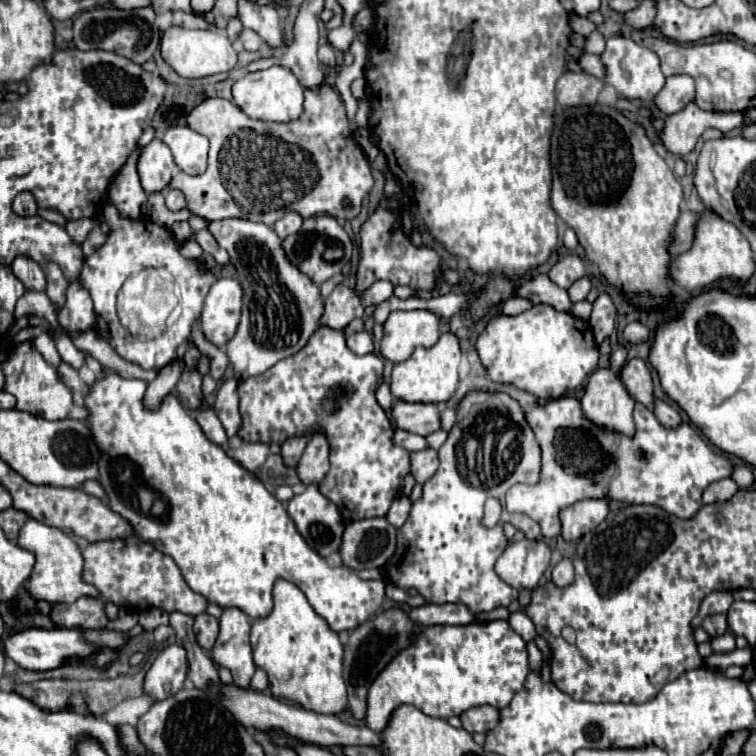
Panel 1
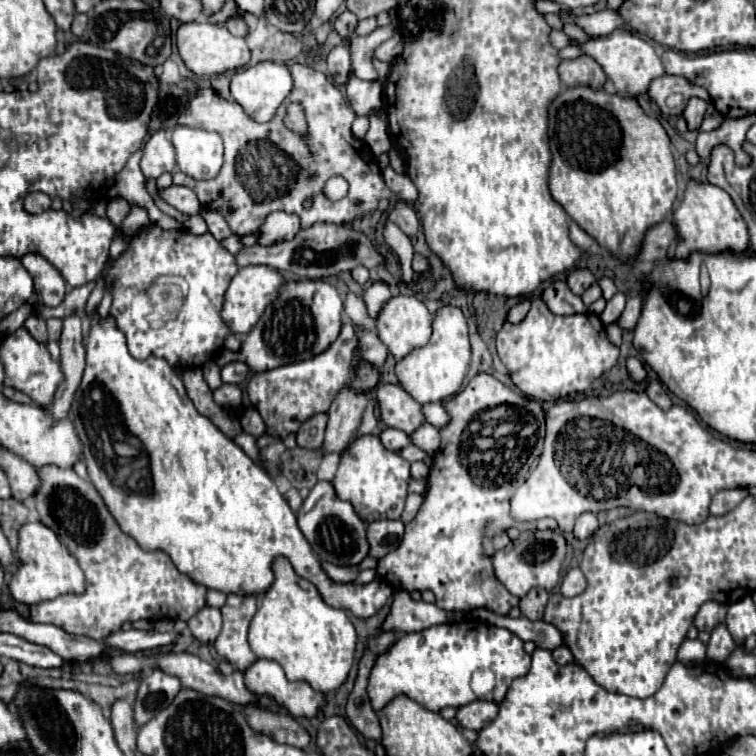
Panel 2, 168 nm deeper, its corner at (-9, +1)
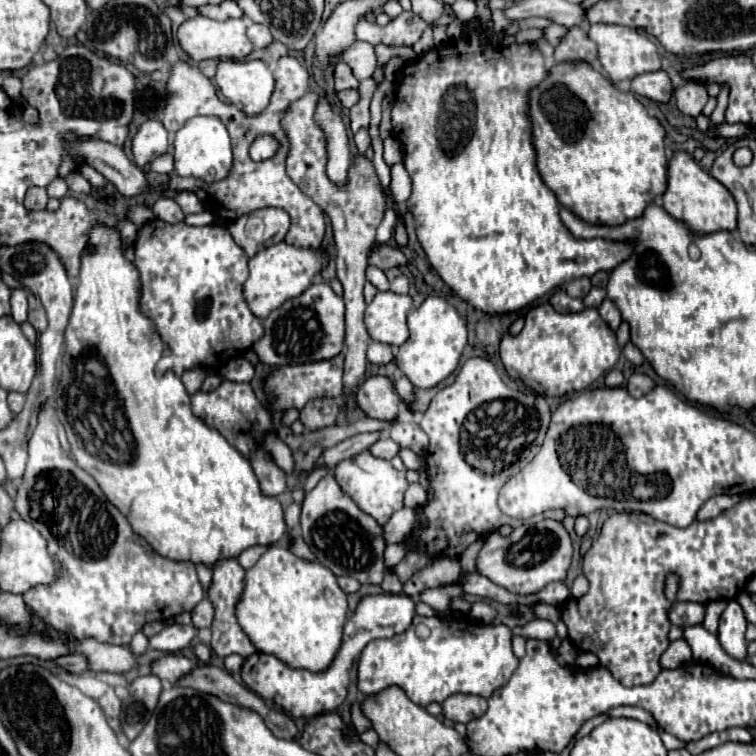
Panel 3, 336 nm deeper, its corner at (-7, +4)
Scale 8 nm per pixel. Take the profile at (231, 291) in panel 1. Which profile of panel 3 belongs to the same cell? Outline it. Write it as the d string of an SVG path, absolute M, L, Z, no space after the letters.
M286 242L260 250L248 262L250 276L244 282L244 300L246 300L248 308L252 310L252 314L256 318L260 318L260 320L266 318L270 314L270 310L278 308L286 300L302 294L312 284L312 278L322 270L322 266L326 262L328 262L326 256L320 256L318 252L314 252L310 248L294 248Z

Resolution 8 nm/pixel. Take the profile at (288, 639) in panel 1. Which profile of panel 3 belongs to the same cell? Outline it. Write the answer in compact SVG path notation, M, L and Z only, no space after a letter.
M276 544L270 546L246 572L246 586L236 606L236 616L238 624L248 634L258 652L276 656L280 662L288 664L288 668L324 672L342 646L342 630L348 620L348 604L346 594L336 584L336 576L326 566L318 562L306 562L294 556L286 546Z

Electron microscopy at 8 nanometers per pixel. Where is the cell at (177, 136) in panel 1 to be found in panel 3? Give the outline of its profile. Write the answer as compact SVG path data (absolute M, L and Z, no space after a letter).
M214 116L188 120L174 136L174 170L178 176L194 176L204 182L222 180L232 166L232 150L226 126Z

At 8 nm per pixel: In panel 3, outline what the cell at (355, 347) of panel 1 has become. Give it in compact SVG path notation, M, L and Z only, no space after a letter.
M370 342L368 346L368 360L372 364L388 364L394 360L392 356L392 346L382 344L382 342Z

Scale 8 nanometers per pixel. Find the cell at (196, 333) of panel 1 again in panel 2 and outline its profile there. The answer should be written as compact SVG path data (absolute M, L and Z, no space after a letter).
M232 361L232 363L228 363L224 369L222 369L222 381L224 383L242 383L244 379L246 379L246 375L248 375L248 365L246 363L242 363L242 361Z

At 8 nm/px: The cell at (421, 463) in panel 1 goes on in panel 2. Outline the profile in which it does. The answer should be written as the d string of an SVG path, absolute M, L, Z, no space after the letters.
M408 443L408 445L406 445L406 447L402 447L402 449L398 449L396 453L398 453L400 457L404 457L406 461L410 461L410 463L412 463L412 461L422 459L422 461L426 461L426 463L430 465L430 459L432 459L430 455L426 455L422 449L418 449L418 447L416 447L416 445L412 445L412 443Z

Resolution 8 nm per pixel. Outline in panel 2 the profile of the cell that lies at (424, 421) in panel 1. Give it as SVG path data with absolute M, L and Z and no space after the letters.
M382 383L376 387L374 395L380 407L380 419L388 427L400 429L404 433L412 433L416 427L424 423L420 405L400 385Z

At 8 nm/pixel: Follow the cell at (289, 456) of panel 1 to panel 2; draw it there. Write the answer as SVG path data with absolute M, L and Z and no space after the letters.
M316 413L302 423L298 429L298 445L300 447L322 447L324 431L326 431L326 413Z

